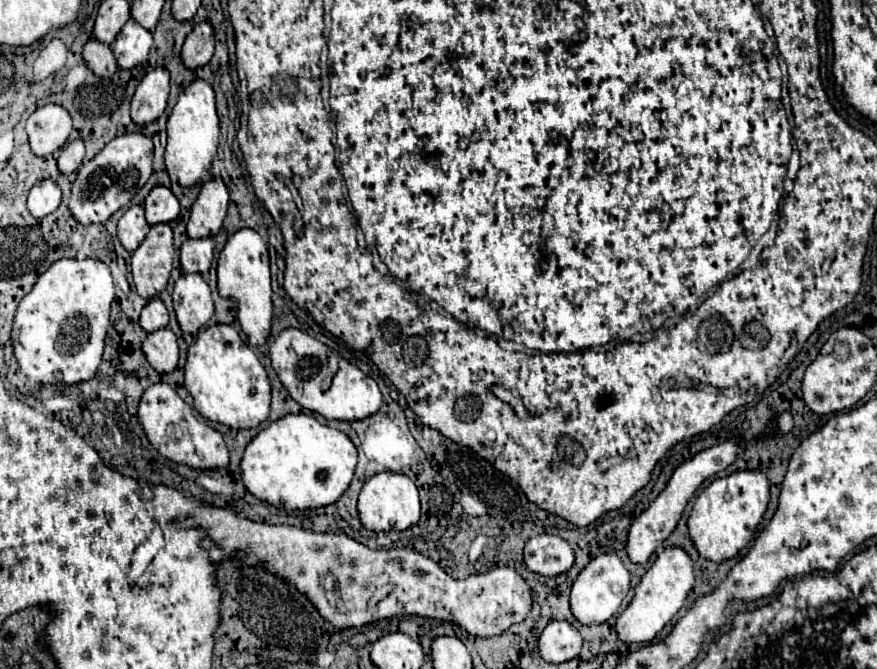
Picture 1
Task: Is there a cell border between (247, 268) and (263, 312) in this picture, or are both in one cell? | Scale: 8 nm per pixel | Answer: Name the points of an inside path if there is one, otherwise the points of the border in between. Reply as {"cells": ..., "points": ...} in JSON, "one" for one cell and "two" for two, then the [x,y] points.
{"cells":"one","points":[[249,290]]}

